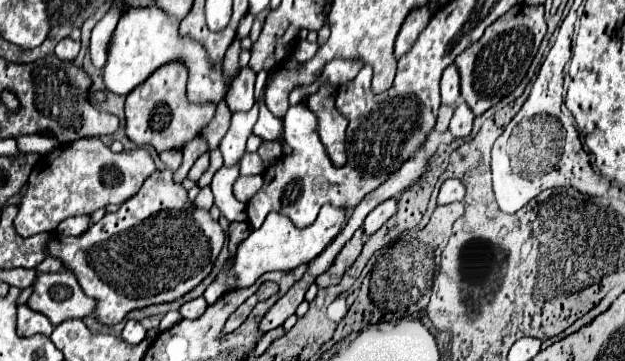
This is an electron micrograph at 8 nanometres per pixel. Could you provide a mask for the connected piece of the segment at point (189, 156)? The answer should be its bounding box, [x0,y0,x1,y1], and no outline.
[174,137,208,183]

